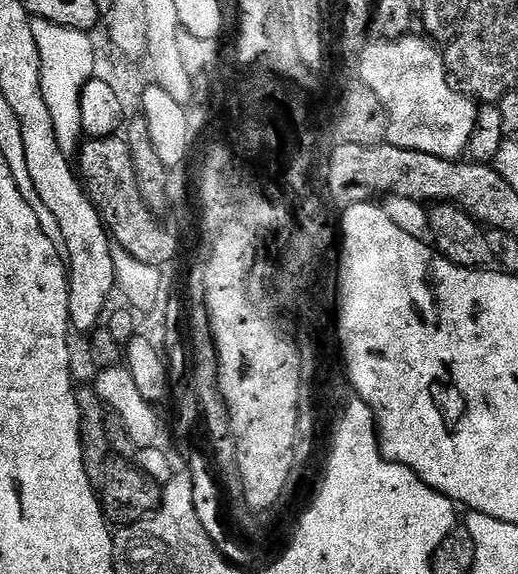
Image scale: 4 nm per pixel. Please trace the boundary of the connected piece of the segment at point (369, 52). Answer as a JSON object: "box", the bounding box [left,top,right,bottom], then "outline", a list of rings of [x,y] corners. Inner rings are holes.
{"box":[358,33,477,159],"outline":[[[409,33],[396,40],[365,42],[358,60],[358,78],[378,95],[388,114],[387,142],[395,147],[414,149],[446,159],[450,152],[440,147],[441,135],[444,139],[452,138],[456,142],[452,147],[453,156],[465,154],[470,133],[474,133],[477,104],[450,87],[444,71],[444,56],[439,50],[436,52],[416,33]]]}

